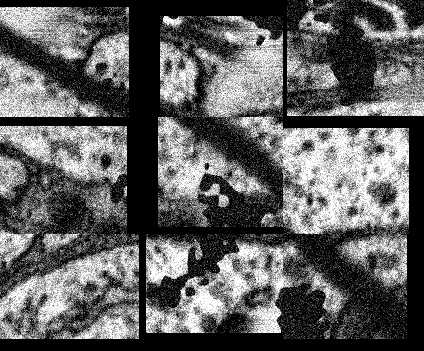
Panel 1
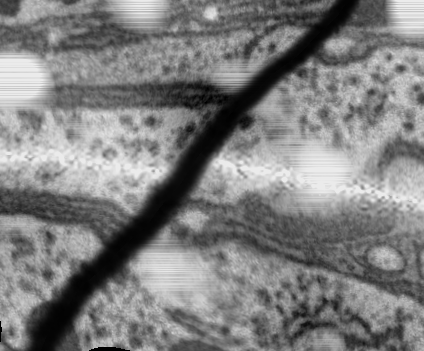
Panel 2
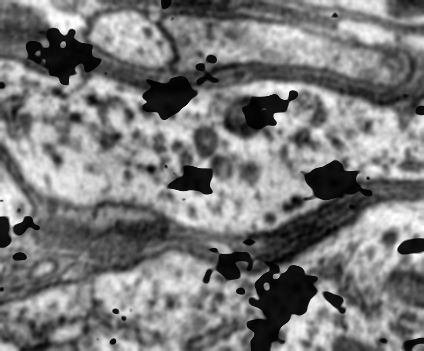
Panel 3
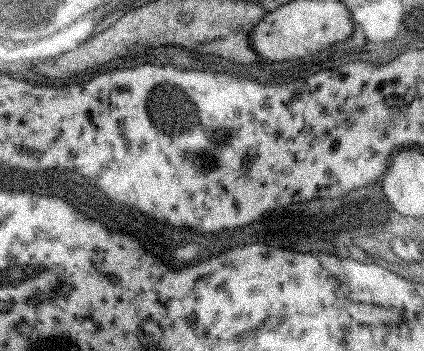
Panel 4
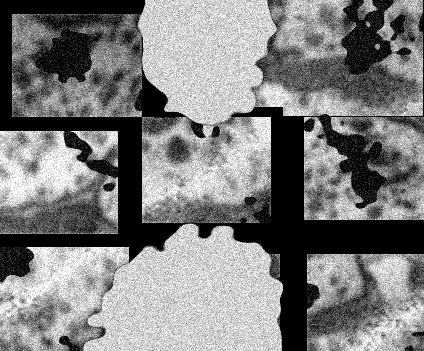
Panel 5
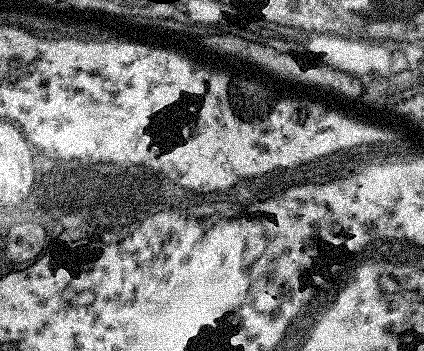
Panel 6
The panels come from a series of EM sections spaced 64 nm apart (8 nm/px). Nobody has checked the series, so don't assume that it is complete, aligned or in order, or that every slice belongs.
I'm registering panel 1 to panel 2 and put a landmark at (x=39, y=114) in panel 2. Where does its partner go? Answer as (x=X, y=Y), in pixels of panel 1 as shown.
(x=390, y=105)

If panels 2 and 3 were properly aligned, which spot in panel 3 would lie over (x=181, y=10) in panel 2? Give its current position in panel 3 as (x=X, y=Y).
(x=262, y=0)

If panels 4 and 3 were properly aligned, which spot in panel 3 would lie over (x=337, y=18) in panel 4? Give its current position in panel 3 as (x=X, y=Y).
(x=94, y=26)

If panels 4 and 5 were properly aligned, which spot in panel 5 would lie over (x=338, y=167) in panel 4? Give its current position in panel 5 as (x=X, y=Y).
(x=52, y=172)

